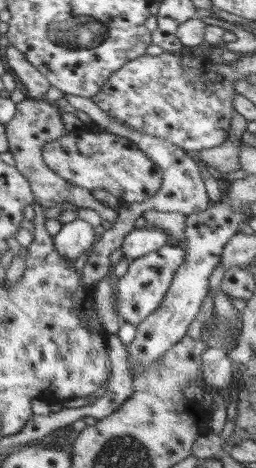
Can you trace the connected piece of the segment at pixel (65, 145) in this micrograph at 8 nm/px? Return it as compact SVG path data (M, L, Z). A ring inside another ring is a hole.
M87 127L67 131L57 139L43 143L45 164L69 184L85 190L101 188L117 196L123 203L143 202L145 198L159 192L164 171L160 169L129 137L100 130L93 133Z

